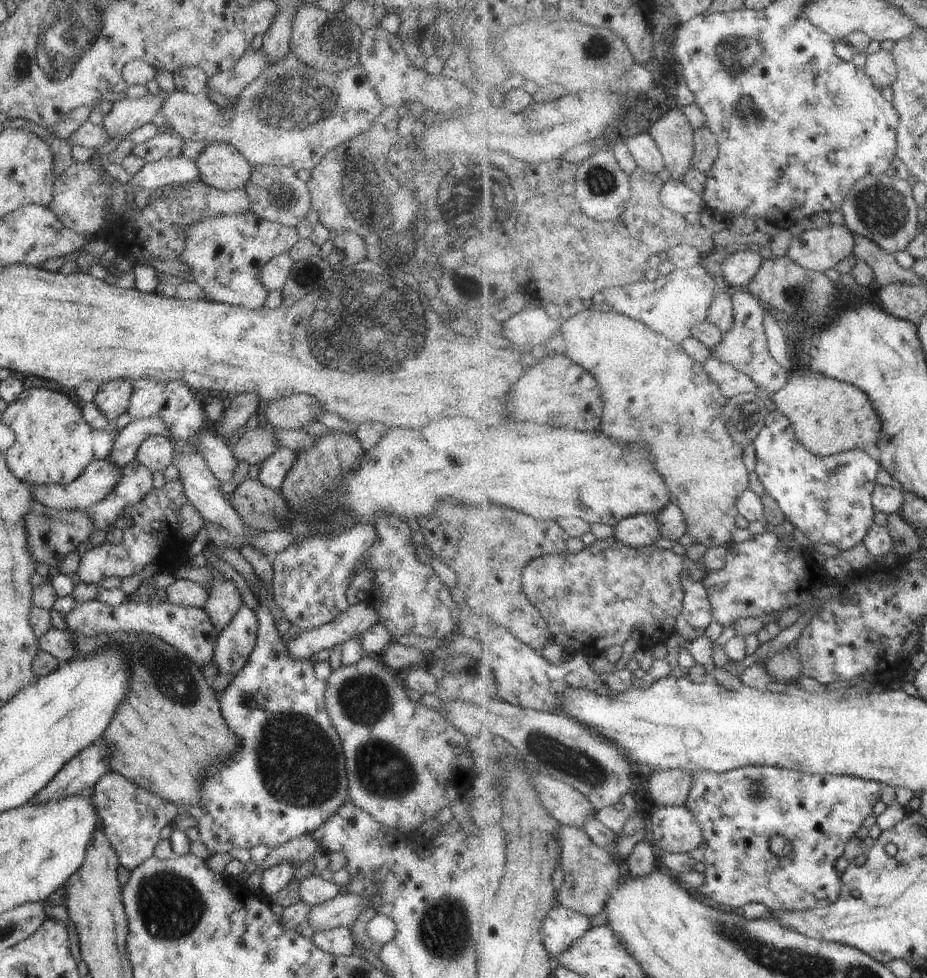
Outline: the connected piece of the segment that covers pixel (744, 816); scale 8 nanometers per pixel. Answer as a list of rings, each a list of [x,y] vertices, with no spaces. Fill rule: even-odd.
[[[749,765],[729,771],[726,773],[716,773],[713,771],[697,771],[693,778],[693,786],[686,799],[686,807],[694,813],[702,828],[707,847],[705,848],[705,881],[704,884],[693,889],[699,892],[700,896],[715,902],[719,906],[729,908],[731,910],[739,910],[741,906],[749,904],[749,902],[762,903],[768,911],[804,911],[809,909],[816,909],[819,907],[827,908],[831,904],[835,904],[839,900],[842,892],[843,878],[841,874],[837,874],[835,870],[835,862],[844,855],[847,843],[855,837],[855,832],[863,826],[863,822],[873,816],[873,808],[875,804],[881,800],[881,788],[883,788],[879,781],[868,781],[859,777],[852,777],[847,775],[810,775],[801,771],[792,771],[789,769],[782,769],[779,767],[762,767],[759,765]],[[773,836],[783,836],[790,841],[792,851],[790,855],[780,858],[769,850],[769,844]]]

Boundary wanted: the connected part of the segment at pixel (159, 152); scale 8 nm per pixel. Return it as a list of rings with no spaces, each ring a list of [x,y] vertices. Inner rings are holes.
[[[171,133],[155,134],[140,144],[134,144],[130,150],[133,156],[142,158],[145,163],[158,161],[162,158],[181,155],[184,139]]]

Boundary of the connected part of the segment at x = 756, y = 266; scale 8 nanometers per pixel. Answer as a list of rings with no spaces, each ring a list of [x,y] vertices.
[[[756,248],[727,254],[722,266],[724,279],[729,285],[747,287],[760,271],[763,261]]]

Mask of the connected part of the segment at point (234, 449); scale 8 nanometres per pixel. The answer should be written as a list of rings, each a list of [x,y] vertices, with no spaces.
[[[267,424],[255,427],[240,434],[237,442],[230,448],[233,460],[244,460],[249,465],[261,464],[279,448],[274,437],[274,430]]]

